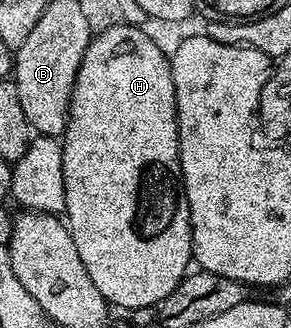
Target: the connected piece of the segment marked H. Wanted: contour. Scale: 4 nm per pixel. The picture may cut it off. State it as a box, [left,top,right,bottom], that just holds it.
[62,24,192,309]

